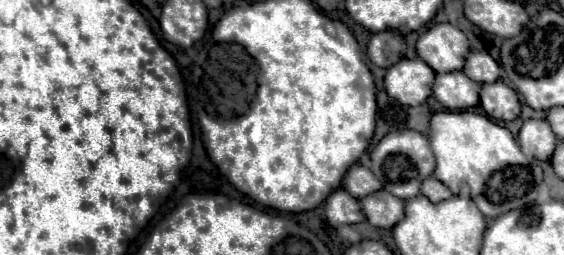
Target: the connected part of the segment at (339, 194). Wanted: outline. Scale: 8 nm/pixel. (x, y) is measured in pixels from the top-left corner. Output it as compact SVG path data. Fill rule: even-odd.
M338 188L328 196L328 200L324 202L324 210L326 210L326 218L332 226L364 222L360 202L354 196L348 196L348 192L344 192L344 188Z

